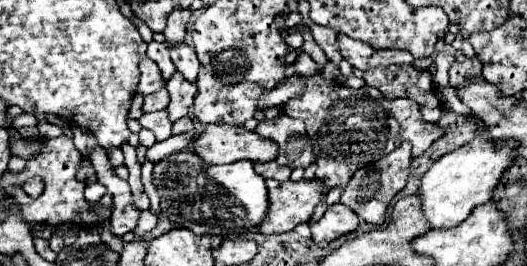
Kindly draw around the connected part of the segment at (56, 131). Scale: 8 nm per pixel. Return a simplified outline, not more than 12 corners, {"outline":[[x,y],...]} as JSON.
{"outline":[[38,121],[40,136],[55,138],[63,128],[47,121]]}

